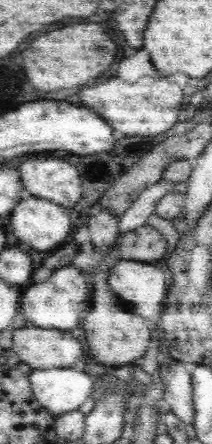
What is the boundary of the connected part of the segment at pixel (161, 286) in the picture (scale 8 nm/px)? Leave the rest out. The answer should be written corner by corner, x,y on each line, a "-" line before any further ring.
121,260
107,283
124,309
143,318
157,315
167,297
164,273
155,262

